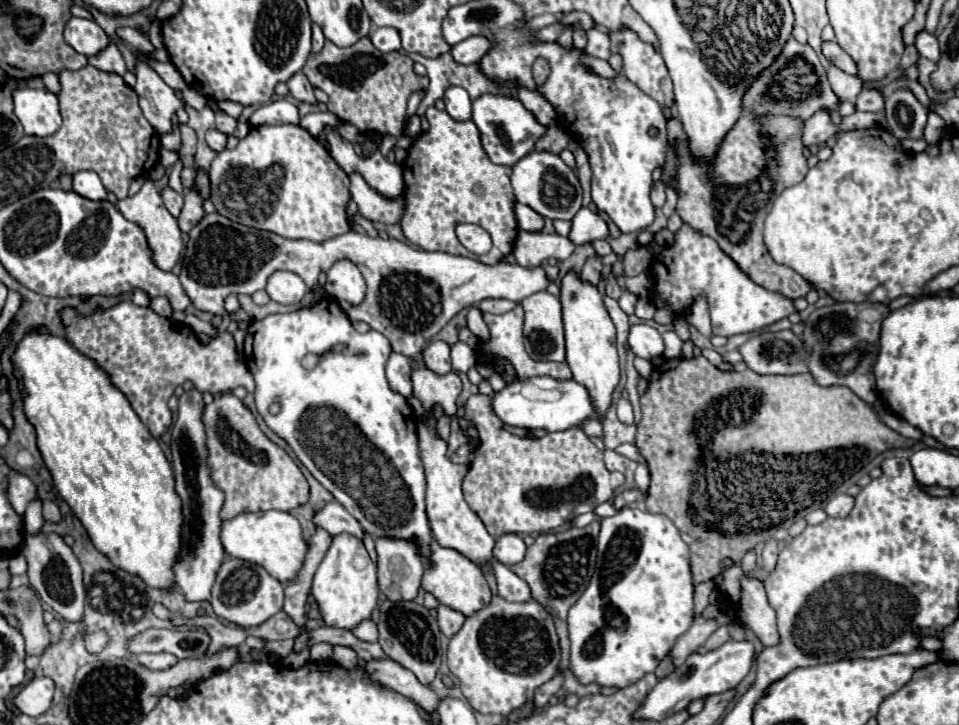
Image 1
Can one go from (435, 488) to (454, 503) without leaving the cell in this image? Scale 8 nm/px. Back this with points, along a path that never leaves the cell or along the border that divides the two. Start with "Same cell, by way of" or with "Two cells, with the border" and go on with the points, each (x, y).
Same cell, by way of (445, 495)

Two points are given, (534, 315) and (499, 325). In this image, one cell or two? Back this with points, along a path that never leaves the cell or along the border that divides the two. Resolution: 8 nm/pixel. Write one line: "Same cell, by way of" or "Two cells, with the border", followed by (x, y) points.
Two cells, with the border (520, 303), (524, 310), (523, 336), (527, 354), (536, 361), (566, 362)

